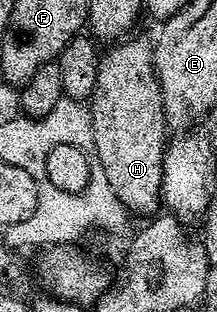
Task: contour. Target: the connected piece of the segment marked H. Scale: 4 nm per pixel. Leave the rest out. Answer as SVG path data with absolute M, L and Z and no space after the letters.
M133 35L113 43L108 53L100 56L98 82L90 97L93 144L91 151L95 163L104 172L106 182L114 190L117 200L133 217L152 218L161 211L164 190L164 153L169 143L169 125L166 123L160 83L156 81L156 67L152 61L153 41L144 36Z

